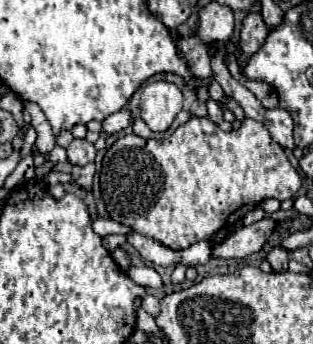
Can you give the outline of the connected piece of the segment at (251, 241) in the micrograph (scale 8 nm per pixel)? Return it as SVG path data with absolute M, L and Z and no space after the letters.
M263 218L251 226L235 230L225 242L213 246L213 256L221 258L245 258L259 252L267 244L267 234L275 230L277 222L273 218Z

